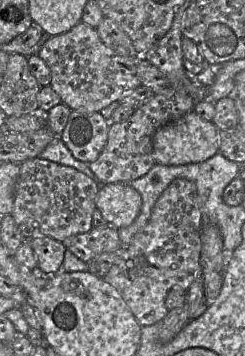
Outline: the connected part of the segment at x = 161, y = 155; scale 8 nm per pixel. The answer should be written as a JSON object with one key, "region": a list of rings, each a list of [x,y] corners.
{"region":[[[195,111],[160,127],[153,136],[153,158],[156,164],[185,165],[199,163],[219,153],[220,130],[202,119]]]}

